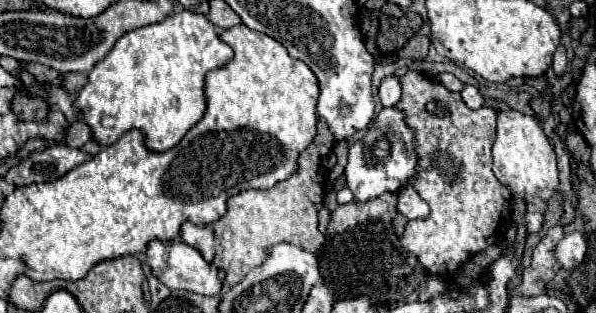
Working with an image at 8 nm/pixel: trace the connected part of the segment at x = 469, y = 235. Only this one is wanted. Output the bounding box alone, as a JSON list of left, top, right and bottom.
[395,70,511,277]

